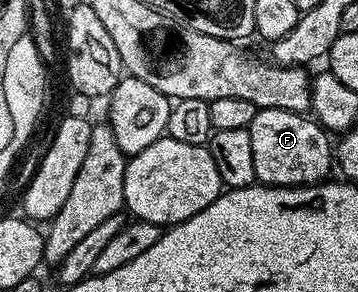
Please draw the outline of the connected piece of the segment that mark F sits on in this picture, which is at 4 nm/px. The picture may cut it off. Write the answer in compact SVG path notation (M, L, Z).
M259 109L250 124L252 164L263 185L317 185L331 176L330 164L336 161L331 134L313 116L276 109Z

